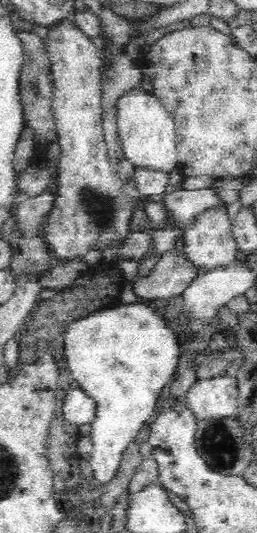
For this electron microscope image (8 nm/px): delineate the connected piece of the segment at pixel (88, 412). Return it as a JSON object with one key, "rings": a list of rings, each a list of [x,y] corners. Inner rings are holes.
{"rings":[[[82,387],[72,389],[63,399],[63,416],[76,425],[92,423],[96,419],[97,409],[97,401]]]}

